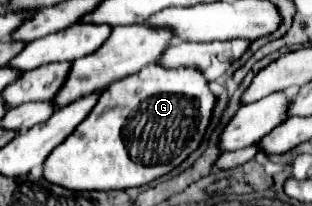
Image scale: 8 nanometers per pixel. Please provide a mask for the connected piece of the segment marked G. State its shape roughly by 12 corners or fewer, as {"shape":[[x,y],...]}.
{"shape":[[148,64],[46,158],[68,190],[148,184],[198,148],[196,68]]}

